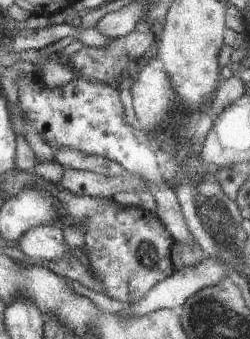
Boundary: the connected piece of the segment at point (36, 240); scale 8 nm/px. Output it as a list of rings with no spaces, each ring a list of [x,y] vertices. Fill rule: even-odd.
[[[57,223],[40,224],[24,233],[16,246],[30,258],[40,258],[44,262],[60,260],[67,253],[73,254],[64,240],[63,233],[64,229]]]

